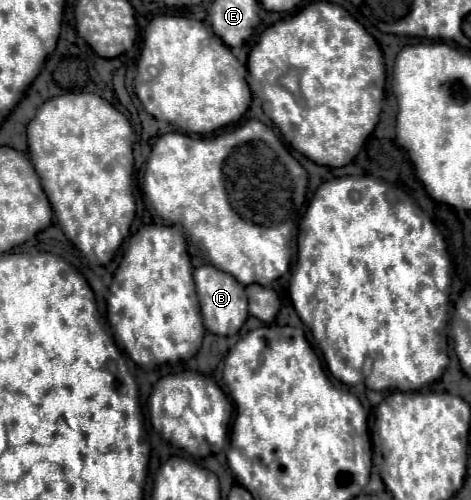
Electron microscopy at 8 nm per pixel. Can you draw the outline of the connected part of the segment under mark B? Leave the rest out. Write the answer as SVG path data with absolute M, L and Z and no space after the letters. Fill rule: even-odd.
M211 265L197 267L193 277L195 277L197 295L199 295L199 301L201 301L203 323L207 327L207 331L211 331L215 335L235 335L249 317L245 287L239 285L233 275L227 275L225 271L219 271Z

